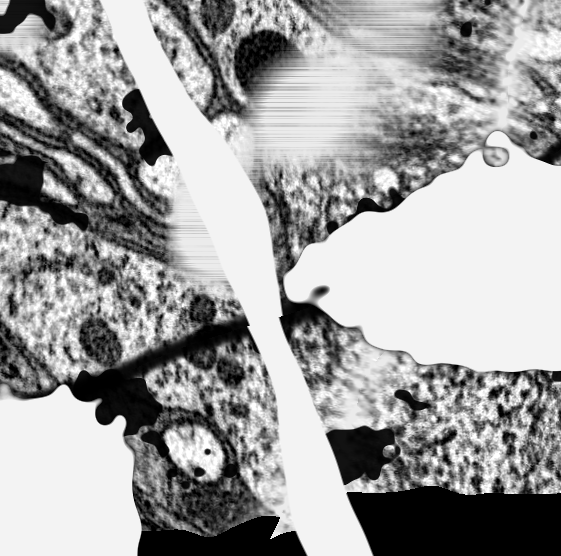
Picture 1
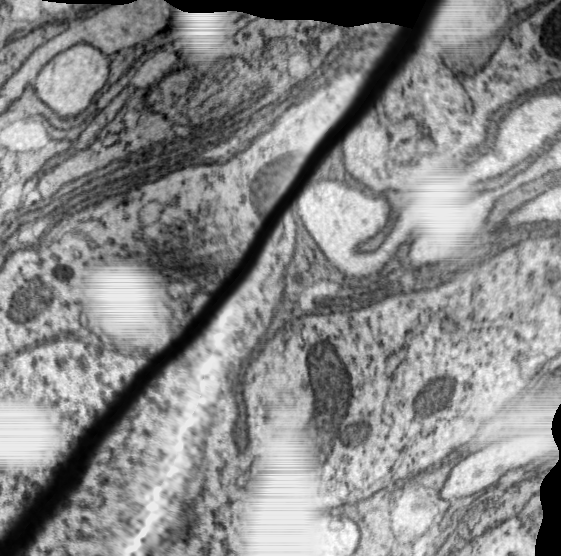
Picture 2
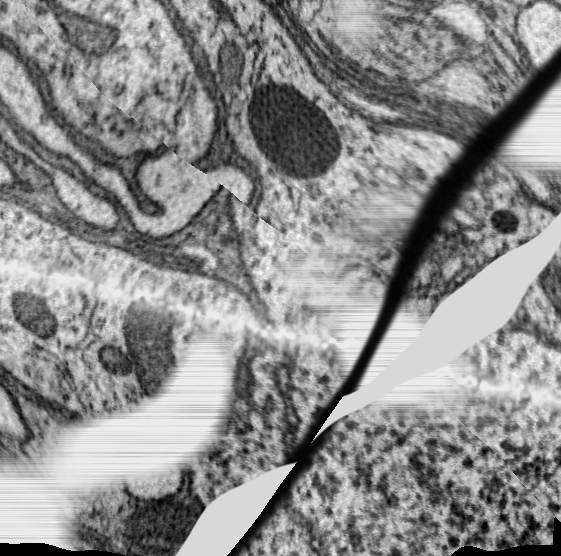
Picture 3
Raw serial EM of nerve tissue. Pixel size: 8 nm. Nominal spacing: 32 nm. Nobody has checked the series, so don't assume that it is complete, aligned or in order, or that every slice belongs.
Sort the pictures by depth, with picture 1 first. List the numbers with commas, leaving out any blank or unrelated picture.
1, 2, 3

